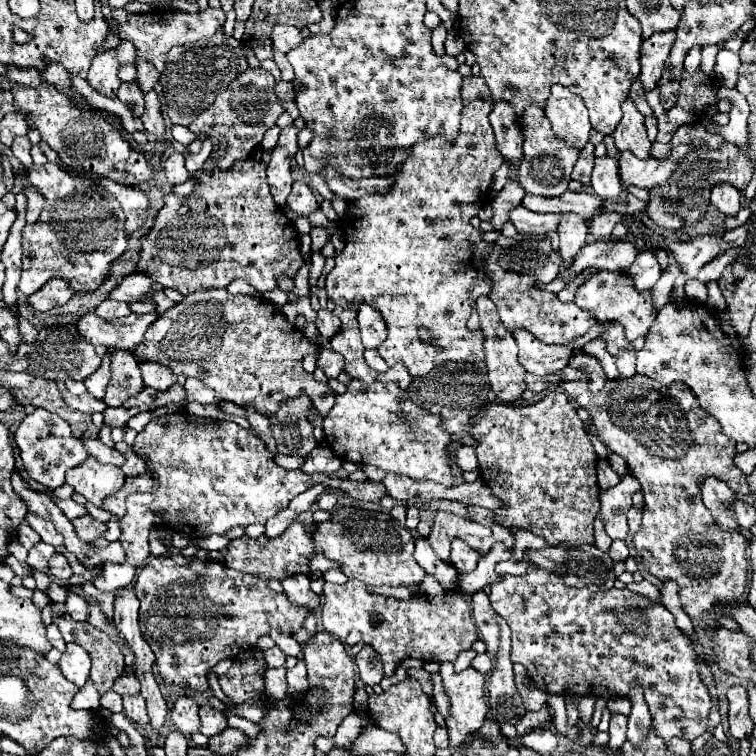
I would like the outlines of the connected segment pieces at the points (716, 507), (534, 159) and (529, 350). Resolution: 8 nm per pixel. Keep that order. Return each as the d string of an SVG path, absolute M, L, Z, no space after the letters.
M703 479L701 481L701 493L703 503L711 511L711 517L721 529L739 529L735 511L731 509L731 503L737 499L735 493L717 479Z
M529 103L521 115L521 131L523 131L523 159L519 161L519 171L517 171L517 179L521 183L521 187L525 189L525 193L531 195L543 195L543 197L559 197L567 191L569 185L569 175L573 165L579 159L579 151L577 147L569 145L565 139L557 137L551 129L549 119L543 113L543 107Z
M515 331L513 333L517 345L519 345L519 363L539 377L553 375L563 371L563 367L569 363L573 349L567 345L547 345L533 337L529 331Z

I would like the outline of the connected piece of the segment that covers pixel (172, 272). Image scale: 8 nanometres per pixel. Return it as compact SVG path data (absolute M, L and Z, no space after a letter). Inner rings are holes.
M219 141L219 147L211 151L209 161L213 161L213 171L199 169L195 173L195 191L183 199L165 197L165 205L157 213L151 231L141 239L141 257L137 269L145 275L151 275L161 287L173 287L183 295L197 293L201 289L221 289L227 287L233 279L247 281L257 291L271 291L277 287L277 271L293 277L303 263L299 251L299 237L291 223L285 217L283 209L273 201L267 184L267 165L255 159L235 161L231 169L219 169L219 159L225 157L227 143Z

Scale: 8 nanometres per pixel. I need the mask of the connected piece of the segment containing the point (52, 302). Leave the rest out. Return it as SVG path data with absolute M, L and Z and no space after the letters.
M49 279L35 295L35 301L31 301L31 305L35 305L35 309L43 309L43 311L49 311L57 305L63 305L71 299L73 295L73 289L69 287L69 283L65 283L63 279Z

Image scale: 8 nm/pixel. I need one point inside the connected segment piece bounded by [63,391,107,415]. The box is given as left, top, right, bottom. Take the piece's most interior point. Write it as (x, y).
(87, 403)

